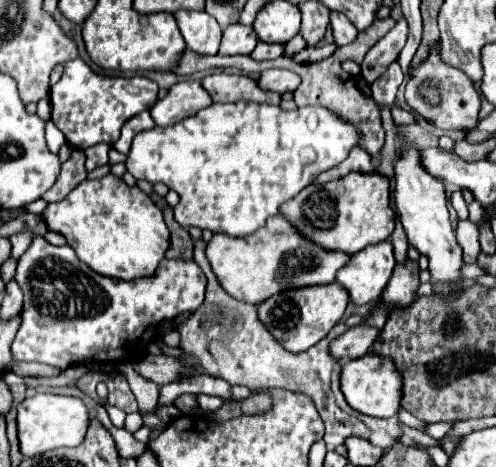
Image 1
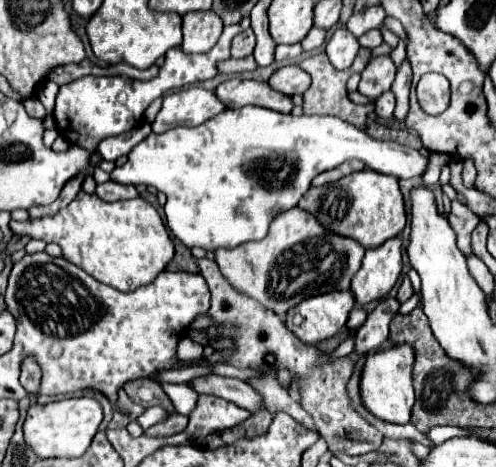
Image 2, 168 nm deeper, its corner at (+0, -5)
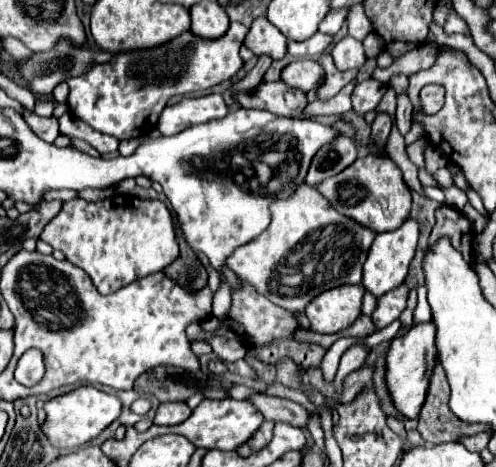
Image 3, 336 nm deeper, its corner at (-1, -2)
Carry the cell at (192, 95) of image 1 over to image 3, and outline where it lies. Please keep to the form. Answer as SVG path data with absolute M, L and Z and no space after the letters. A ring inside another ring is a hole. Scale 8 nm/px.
M208 94L202 98L184 98L178 104L164 108L158 120L158 130L164 136L174 136L180 130L186 130L188 126L218 120L224 118L226 114L228 106L220 94Z

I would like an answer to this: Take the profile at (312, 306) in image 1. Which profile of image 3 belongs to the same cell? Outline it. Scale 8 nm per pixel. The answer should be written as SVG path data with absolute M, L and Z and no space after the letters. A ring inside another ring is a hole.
M356 284L338 286L316 296L304 310L312 330L320 334L336 334L348 328L360 316L364 292L364 286Z

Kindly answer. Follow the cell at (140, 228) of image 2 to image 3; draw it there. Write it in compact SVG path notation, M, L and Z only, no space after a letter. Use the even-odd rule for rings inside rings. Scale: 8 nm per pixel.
M116 196L116 198L98 200L98 202L86 202L86 200L74 198L62 204L62 210L58 212L58 216L54 216L48 222L48 226L42 230L40 240L48 242L52 248L62 250L66 254L66 260L82 268L90 276L90 280L94 282L100 294L112 294L138 278L150 276L152 272L160 272L178 258L174 220L166 204L160 200L138 200L138 198Z

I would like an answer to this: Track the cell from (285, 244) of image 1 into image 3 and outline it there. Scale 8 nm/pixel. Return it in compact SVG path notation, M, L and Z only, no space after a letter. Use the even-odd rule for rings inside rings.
M300 184L296 192L288 198L274 200L270 212L272 212L272 222L264 230L264 234L248 242L246 246L240 246L228 258L228 268L234 270L236 276L252 284L260 294L264 294L276 306L292 312L302 312L308 306L308 302L312 302L312 298L316 298L324 290L342 284L360 284L362 264L366 262L368 250L376 236L374 230L368 230L366 226L352 222L352 218L342 216L338 210L330 206L330 202L314 186L308 184Z

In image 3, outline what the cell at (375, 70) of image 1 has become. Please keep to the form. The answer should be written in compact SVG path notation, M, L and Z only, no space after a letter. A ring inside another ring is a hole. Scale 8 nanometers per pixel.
M376 80L356 84L356 90L352 92L352 110L360 116L374 110L378 106L378 102L382 100L386 88L388 88L386 84L380 84Z

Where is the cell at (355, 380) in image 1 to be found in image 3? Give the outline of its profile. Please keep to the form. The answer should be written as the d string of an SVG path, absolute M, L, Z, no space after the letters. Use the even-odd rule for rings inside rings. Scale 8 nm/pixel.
M422 322L412 326L404 336L398 336L392 340L392 346L386 354L386 384L392 394L394 406L406 416L406 418L418 418L420 408L424 404L428 382L430 382L430 368L426 358L438 358L438 350L434 344L436 326L432 322Z

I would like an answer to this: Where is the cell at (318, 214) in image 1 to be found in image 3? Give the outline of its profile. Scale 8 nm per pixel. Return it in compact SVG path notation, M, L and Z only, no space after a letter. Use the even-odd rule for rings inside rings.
M376 154L360 156L344 172L320 182L316 188L328 198L332 206L336 206L340 214L354 218L374 232L388 232L402 226L404 220L408 220L412 206L410 188L402 180L400 168L390 158L376 158Z

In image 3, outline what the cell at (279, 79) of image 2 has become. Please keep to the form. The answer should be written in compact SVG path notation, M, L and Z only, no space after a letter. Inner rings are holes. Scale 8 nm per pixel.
M294 60L290 62L284 70L282 70L282 80L298 90L312 90L316 86L320 86L320 82L324 80L324 70L316 60Z

